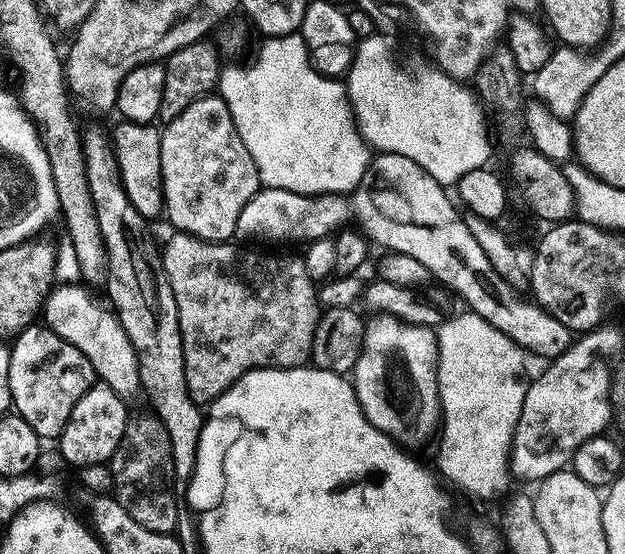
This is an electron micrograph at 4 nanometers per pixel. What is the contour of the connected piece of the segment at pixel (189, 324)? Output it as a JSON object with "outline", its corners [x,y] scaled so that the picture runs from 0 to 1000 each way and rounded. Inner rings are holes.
{"outline":[[[296,419],[275,424],[254,468],[286,560],[299,704],[317,733],[339,729],[389,675],[410,664],[478,664],[496,655],[504,588],[510,588],[517,558],[507,547],[509,514],[491,495],[480,460],[422,462],[390,455],[373,437],[322,433]]]}

